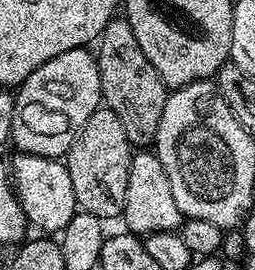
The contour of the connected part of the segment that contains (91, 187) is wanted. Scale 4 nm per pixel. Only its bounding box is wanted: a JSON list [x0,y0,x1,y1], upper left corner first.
[65,107,133,219]

